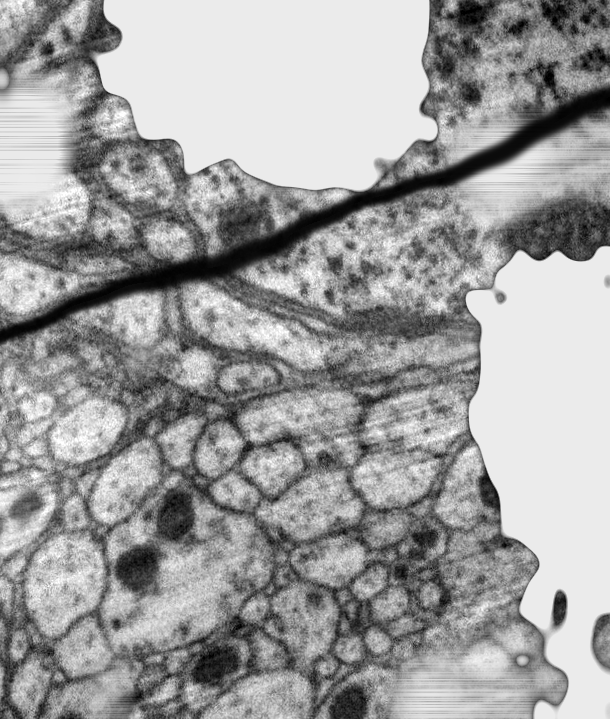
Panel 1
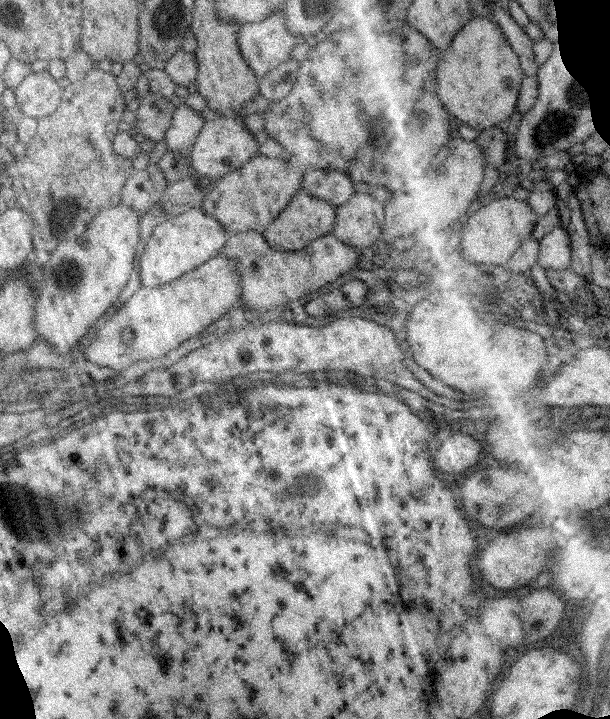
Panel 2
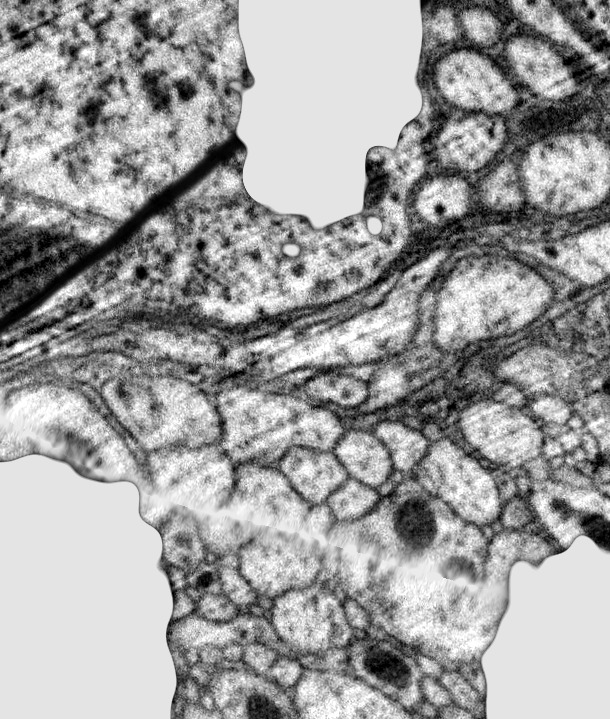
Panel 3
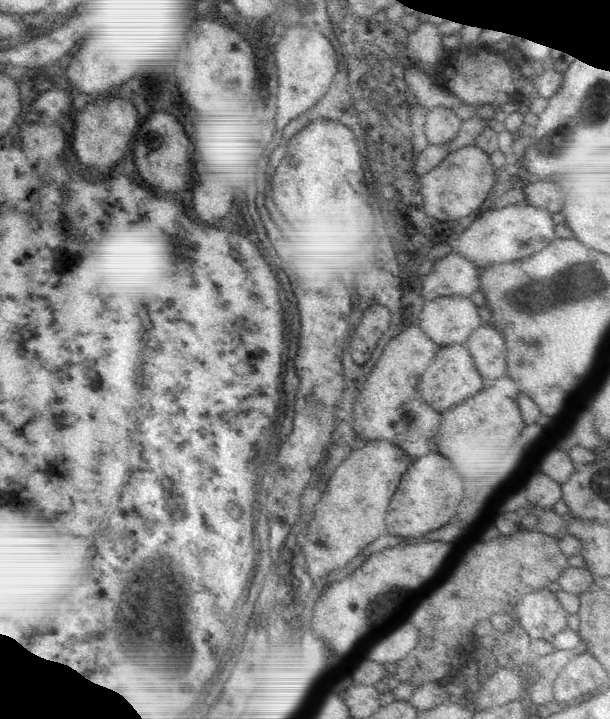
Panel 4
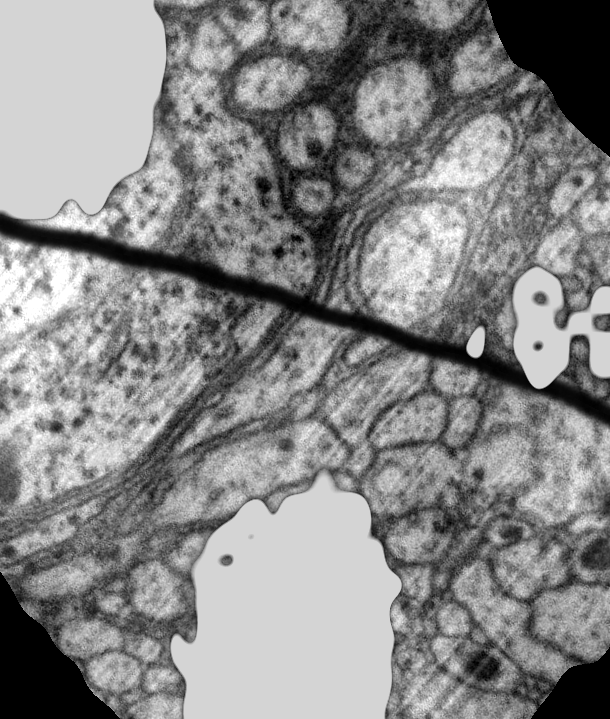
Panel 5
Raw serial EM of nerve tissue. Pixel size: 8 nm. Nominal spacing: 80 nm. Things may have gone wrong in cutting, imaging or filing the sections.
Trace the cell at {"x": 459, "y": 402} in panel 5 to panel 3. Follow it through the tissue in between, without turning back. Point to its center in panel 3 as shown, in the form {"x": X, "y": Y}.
{"x": 351, "y": 499}

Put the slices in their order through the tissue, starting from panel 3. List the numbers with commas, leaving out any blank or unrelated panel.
3, 1, 4, 2, 5

